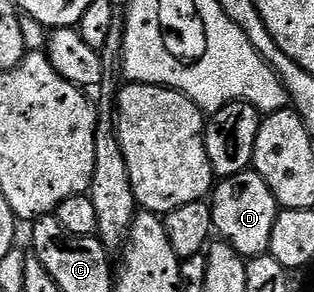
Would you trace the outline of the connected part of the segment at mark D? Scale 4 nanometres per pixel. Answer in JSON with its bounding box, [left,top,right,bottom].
[209,168,281,259]

